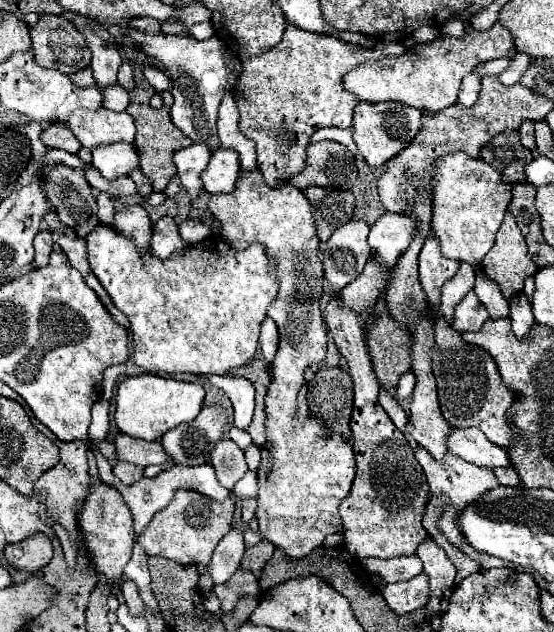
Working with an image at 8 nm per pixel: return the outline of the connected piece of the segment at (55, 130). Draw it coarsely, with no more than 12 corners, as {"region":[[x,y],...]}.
{"region":[[50,124],[40,138],[48,148],[76,154],[82,144],[64,124]]}

